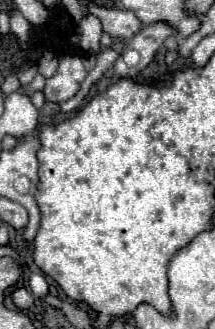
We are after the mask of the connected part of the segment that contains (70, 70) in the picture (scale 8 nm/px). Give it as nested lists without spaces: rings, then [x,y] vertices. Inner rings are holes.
[[[69,54],[61,60],[57,74],[47,80],[43,94],[49,102],[57,102],[57,104],[65,102],[79,92],[85,76],[87,76],[87,70],[83,66],[83,60],[77,54]]]

